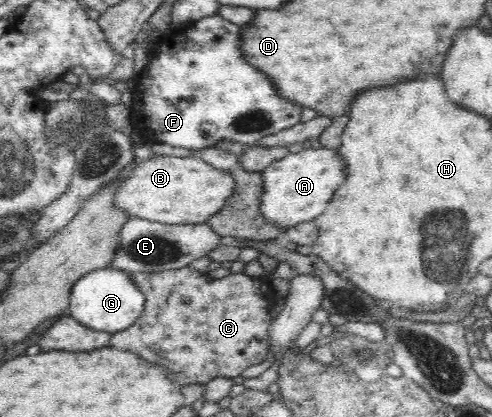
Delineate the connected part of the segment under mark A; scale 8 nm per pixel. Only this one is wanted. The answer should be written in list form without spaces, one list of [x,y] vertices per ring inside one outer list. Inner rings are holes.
[[[329,148],[304,149],[302,152],[289,153],[265,168],[260,173],[263,177],[260,196],[260,213],[263,218],[279,228],[288,229],[321,216],[334,192],[347,180],[347,167],[338,152]]]

